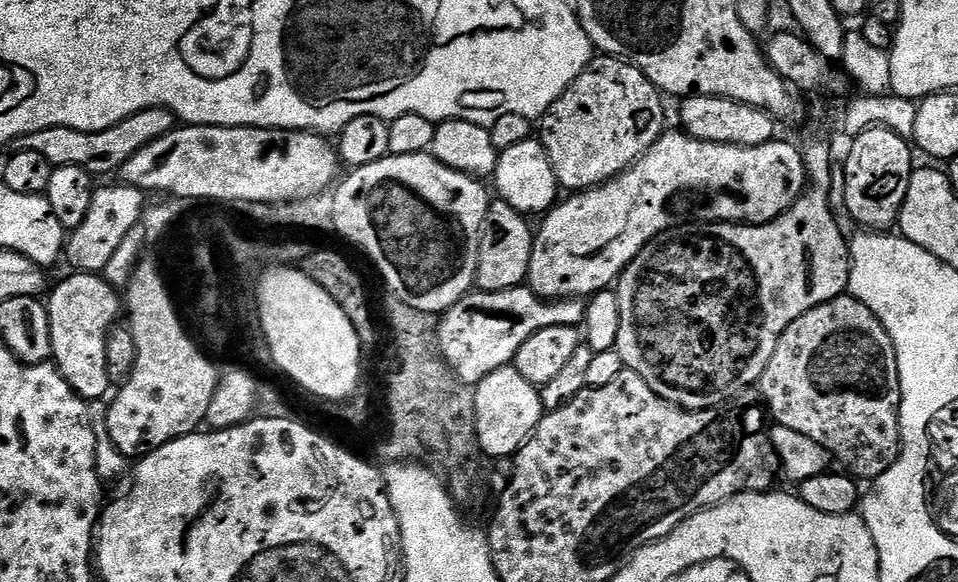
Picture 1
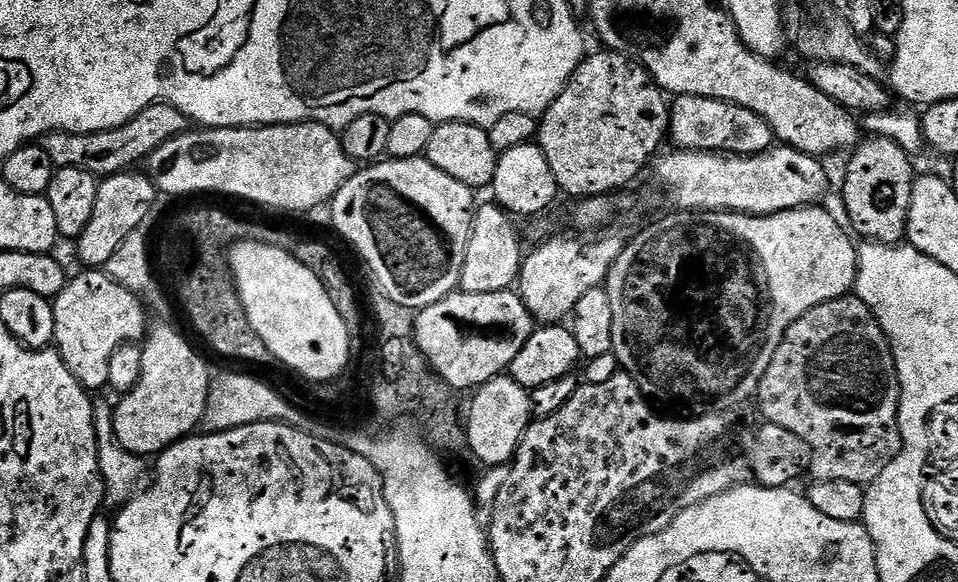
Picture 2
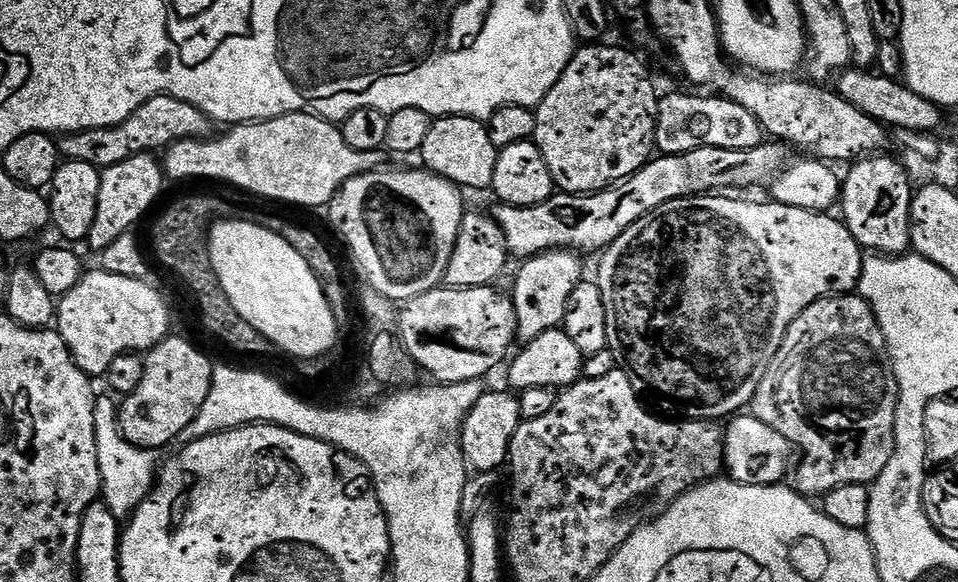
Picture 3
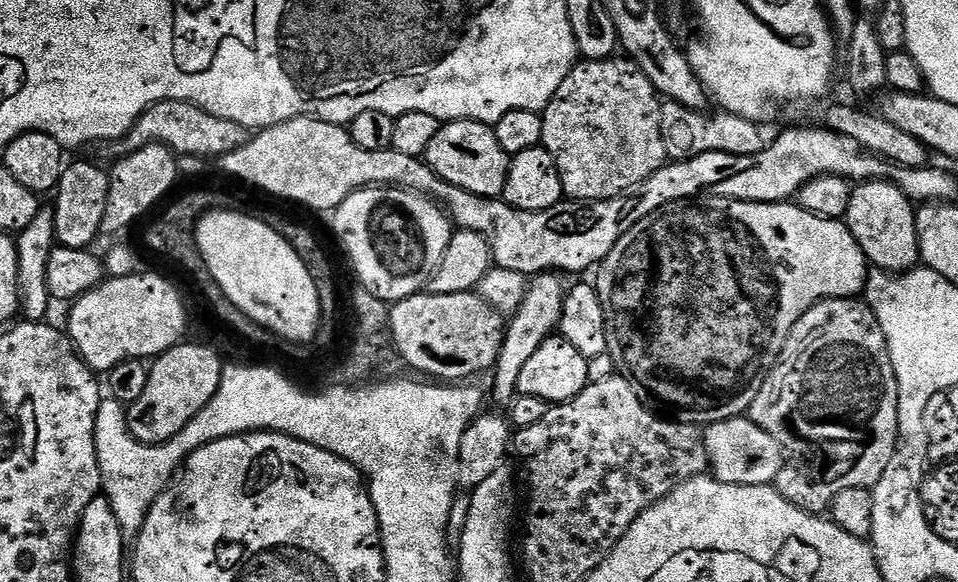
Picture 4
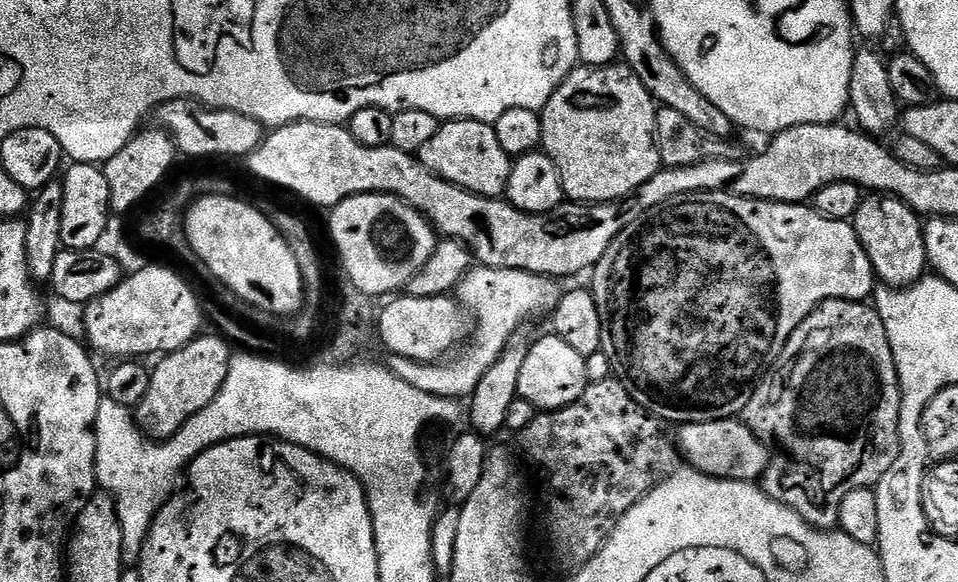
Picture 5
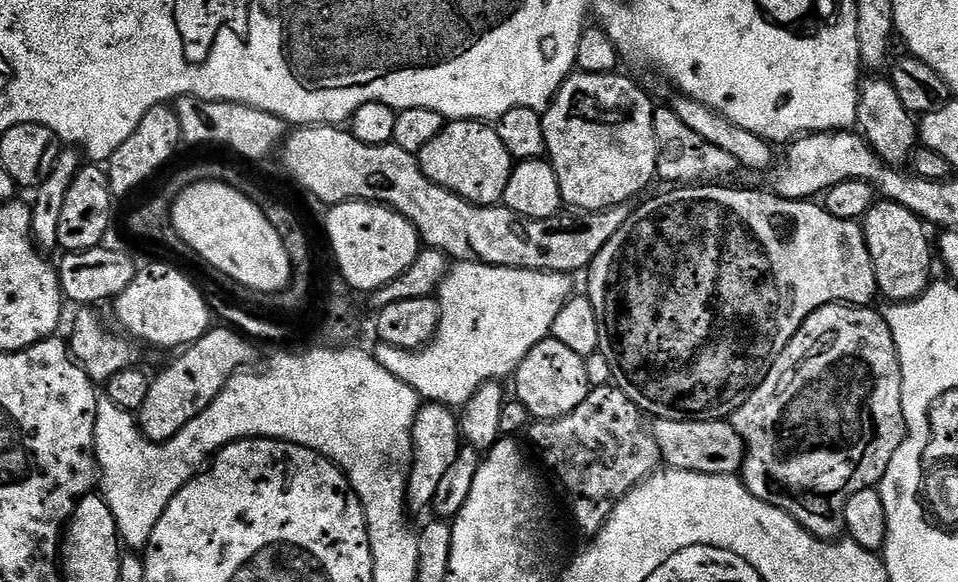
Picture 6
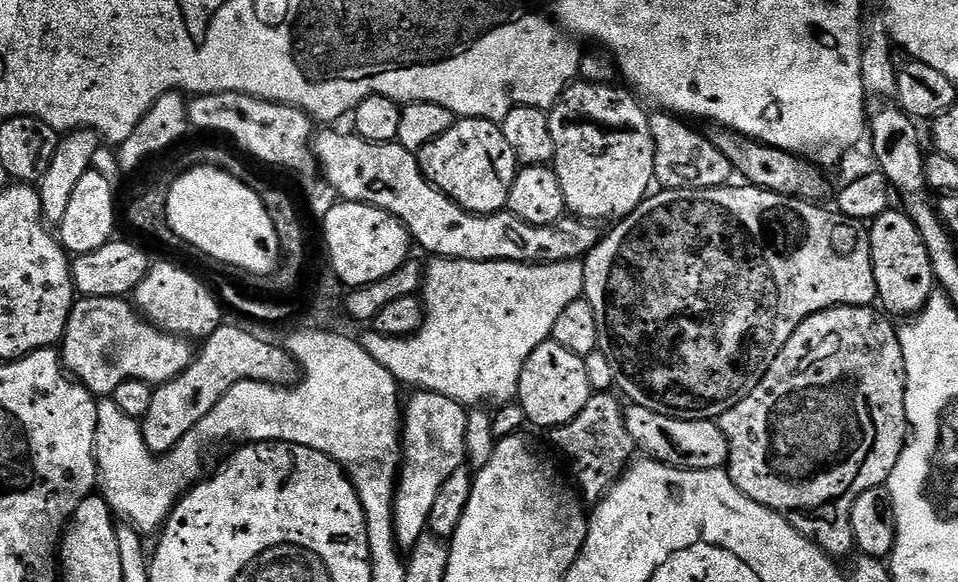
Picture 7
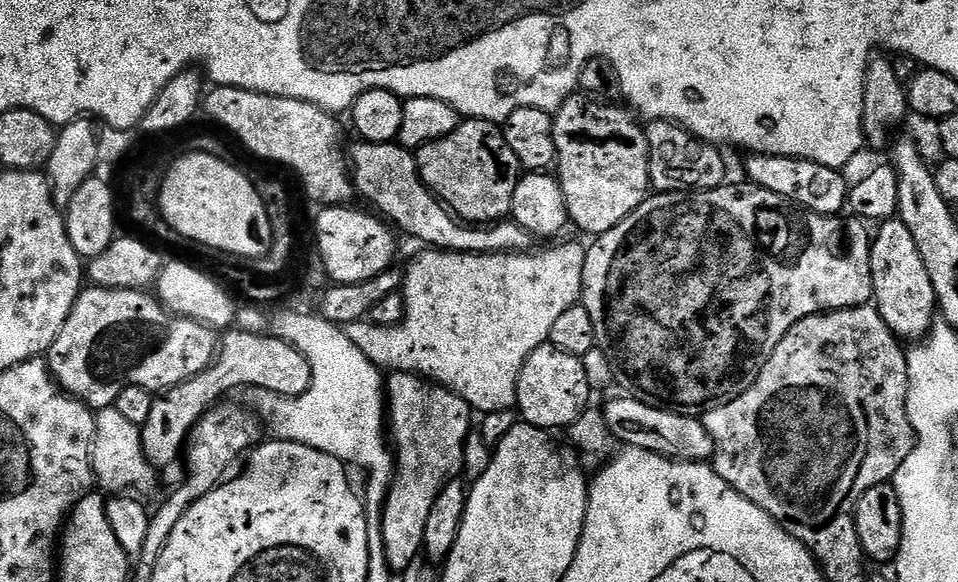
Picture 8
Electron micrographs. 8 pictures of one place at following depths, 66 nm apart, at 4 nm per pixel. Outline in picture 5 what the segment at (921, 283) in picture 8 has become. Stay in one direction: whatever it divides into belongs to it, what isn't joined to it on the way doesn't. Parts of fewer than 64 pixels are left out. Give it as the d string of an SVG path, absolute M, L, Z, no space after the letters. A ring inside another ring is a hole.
M872 194L861 199L854 217L854 227L858 238L864 243L875 279L881 285L893 290L909 288L925 275L929 263L922 220L903 202L883 194Z

